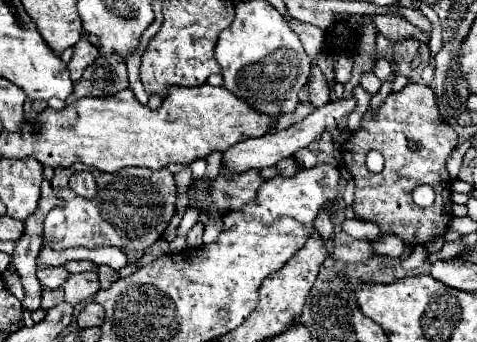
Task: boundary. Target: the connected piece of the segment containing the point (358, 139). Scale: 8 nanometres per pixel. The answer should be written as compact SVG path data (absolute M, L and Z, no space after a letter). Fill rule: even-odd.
M407 84L401 92L389 94L375 112L367 112L361 126L351 132L341 146L343 162L355 180L353 210L359 220L375 220L381 234L395 234L411 244L425 244L431 238L445 234L451 212L451 178L445 168L445 160L457 146L457 134L451 126L441 124L435 94L429 86ZM409 140L421 144L419 150L409 150ZM369 150L379 150L385 158L385 168L373 174L365 166ZM419 184L429 184L435 190L435 204L431 208L419 208L411 192Z

